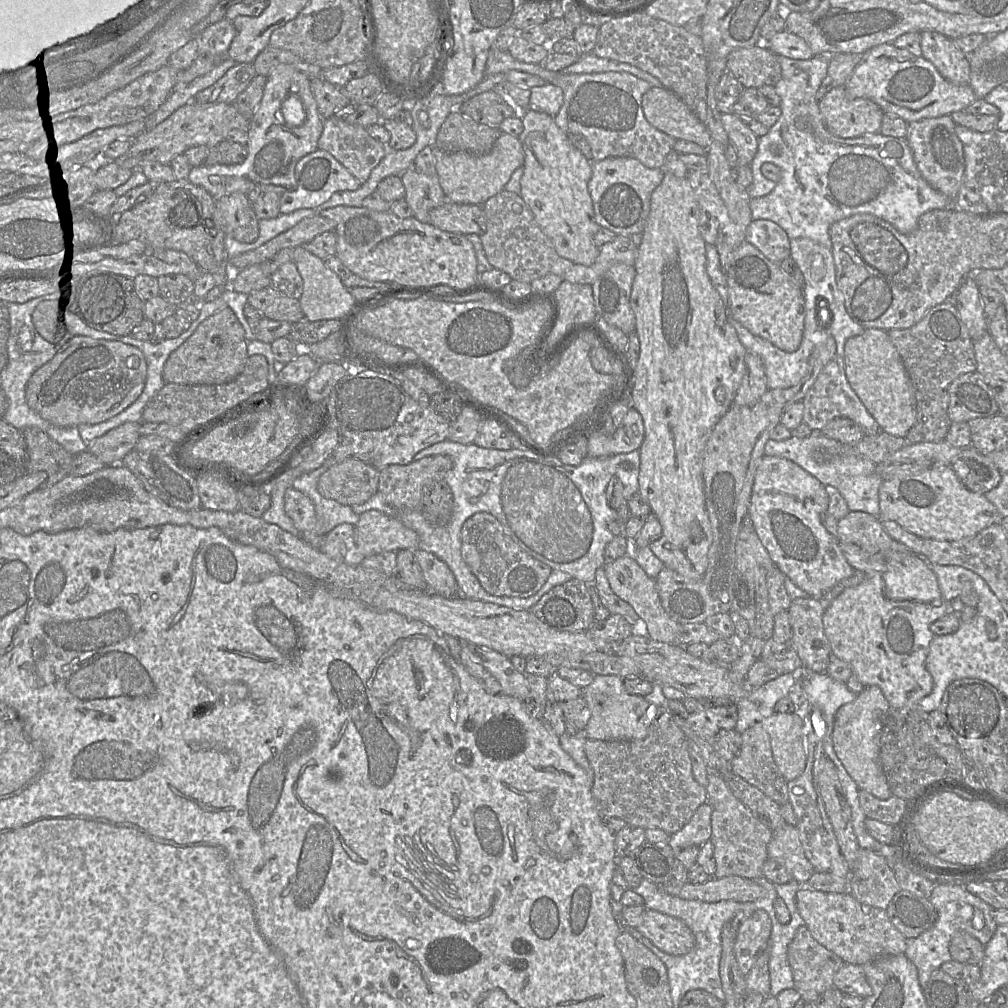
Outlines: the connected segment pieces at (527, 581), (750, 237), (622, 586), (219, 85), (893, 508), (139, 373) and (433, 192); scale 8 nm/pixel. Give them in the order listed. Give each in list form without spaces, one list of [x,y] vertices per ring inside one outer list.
[[[488,512],[469,517],[461,529],[463,560],[491,595],[526,598],[537,593],[548,579],[552,569],[525,552],[505,533],[500,521]]]
[[[752,220],[747,227],[745,240],[776,264],[780,265],[790,257],[790,239],[787,233],[771,220]]]
[[[628,554],[610,564],[605,564],[604,570],[612,591],[622,600],[629,603],[639,618],[646,624],[647,636],[670,645],[681,645],[682,624],[673,620],[663,609],[655,579],[650,578]]]
[[[252,63],[237,64],[214,84],[197,93],[193,100],[199,104],[233,103],[256,75]]]
[[[950,466],[882,481],[879,487],[880,518],[896,522],[921,539],[956,541],[972,537],[1000,522],[997,508],[985,495],[968,490]]]
[[[77,339],[33,373],[26,384],[26,402],[56,426],[98,424],[137,400],[144,390],[147,370],[146,358],[137,347],[113,340]]]
[[[411,167],[402,173],[401,179],[405,187],[405,200],[413,211],[413,217],[430,223],[430,210],[448,201],[437,174],[427,175]]]

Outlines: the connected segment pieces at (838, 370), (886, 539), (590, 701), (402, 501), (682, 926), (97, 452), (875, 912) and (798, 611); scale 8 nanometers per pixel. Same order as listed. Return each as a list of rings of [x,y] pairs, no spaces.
[[[835,356],[827,364],[802,402],[804,404],[803,423],[806,423],[813,431],[821,431],[828,422],[837,417],[845,417],[854,421],[866,435],[874,435],[881,431],[876,420],[851,388],[845,373],[844,358]]]
[[[850,511],[844,518],[842,518],[838,522],[837,539],[845,559],[854,568],[856,571],[855,573],[885,572],[894,564],[901,564],[906,557],[917,555],[904,544],[892,539],[883,528],[879,517],[865,512]]]
[[[595,675],[590,685],[583,689],[584,699],[591,711],[590,719],[584,730],[591,740],[640,740],[647,736],[658,708],[643,696],[626,691],[623,679],[616,675]]]
[[[447,455],[428,456],[406,465],[379,469],[378,492],[395,509],[420,509],[422,489],[427,481],[442,480],[453,467]]]
[[[646,910],[642,922],[635,928],[658,949],[672,956],[688,954],[695,946],[695,936],[683,921],[658,911]]]
[[[126,422],[90,442],[88,450],[106,466],[120,464],[140,438],[141,423]]]
[[[800,890],[796,893],[796,906],[812,937],[845,963],[864,965],[882,957],[905,954],[907,938],[892,924],[886,910],[862,904],[850,892]]]
[[[795,599],[787,611],[792,627],[790,643],[802,662],[802,670],[826,673],[832,652],[824,632],[824,610],[819,599]]]

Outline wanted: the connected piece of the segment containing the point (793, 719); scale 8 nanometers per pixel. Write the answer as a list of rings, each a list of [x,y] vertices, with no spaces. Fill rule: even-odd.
[[[774,713],[761,721],[767,731],[775,763],[787,782],[799,777],[806,767],[804,714]]]

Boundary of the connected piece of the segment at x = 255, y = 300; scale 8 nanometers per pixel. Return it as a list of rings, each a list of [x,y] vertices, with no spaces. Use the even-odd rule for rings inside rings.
[[[271,285],[249,293],[247,303],[269,319],[290,323],[305,319],[299,299],[288,297]]]

